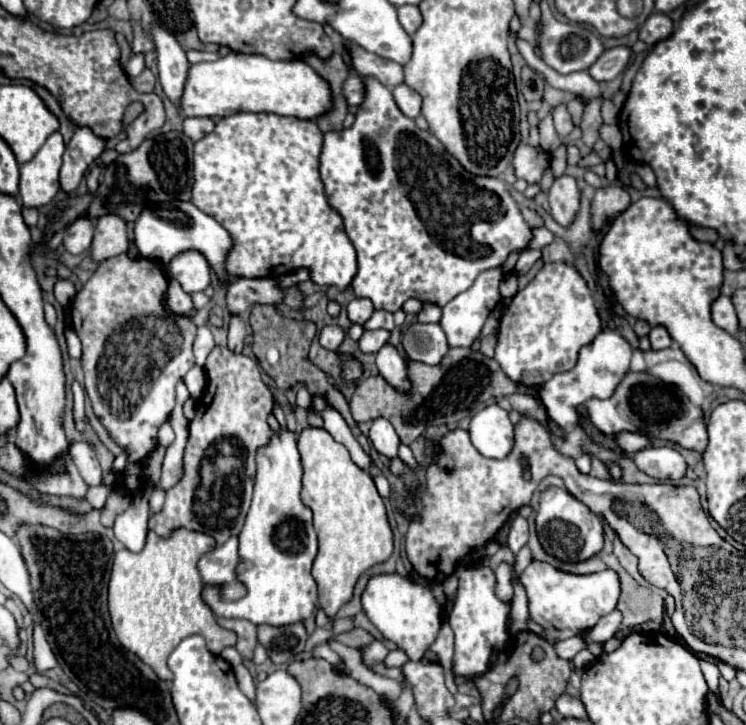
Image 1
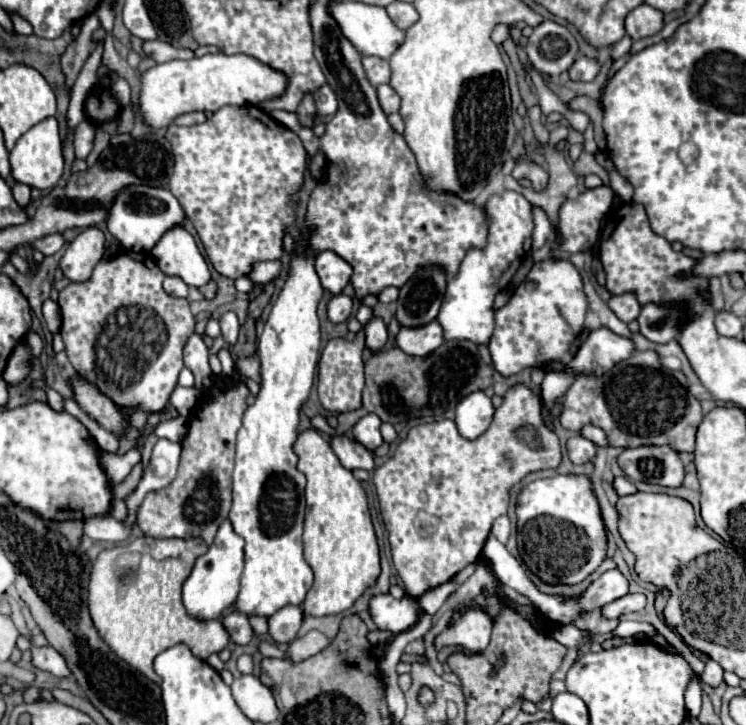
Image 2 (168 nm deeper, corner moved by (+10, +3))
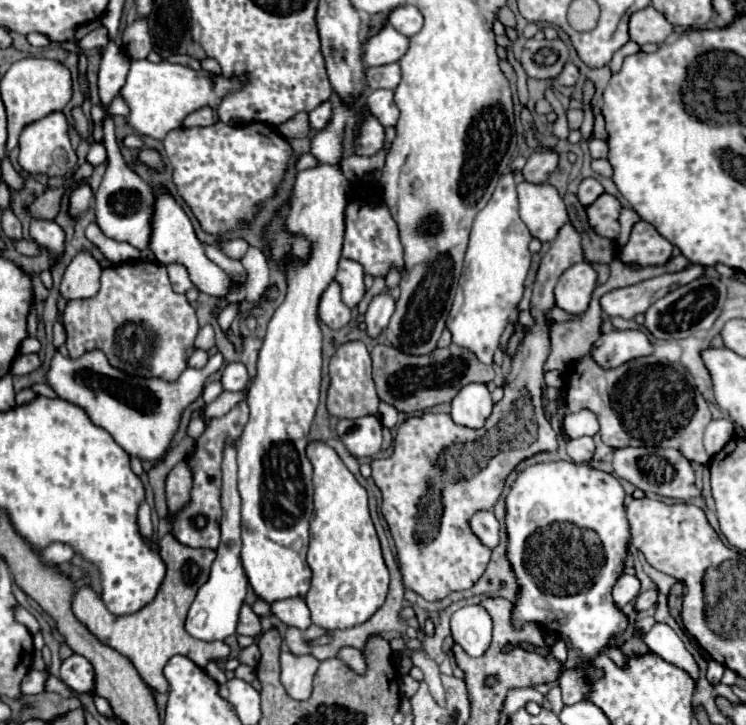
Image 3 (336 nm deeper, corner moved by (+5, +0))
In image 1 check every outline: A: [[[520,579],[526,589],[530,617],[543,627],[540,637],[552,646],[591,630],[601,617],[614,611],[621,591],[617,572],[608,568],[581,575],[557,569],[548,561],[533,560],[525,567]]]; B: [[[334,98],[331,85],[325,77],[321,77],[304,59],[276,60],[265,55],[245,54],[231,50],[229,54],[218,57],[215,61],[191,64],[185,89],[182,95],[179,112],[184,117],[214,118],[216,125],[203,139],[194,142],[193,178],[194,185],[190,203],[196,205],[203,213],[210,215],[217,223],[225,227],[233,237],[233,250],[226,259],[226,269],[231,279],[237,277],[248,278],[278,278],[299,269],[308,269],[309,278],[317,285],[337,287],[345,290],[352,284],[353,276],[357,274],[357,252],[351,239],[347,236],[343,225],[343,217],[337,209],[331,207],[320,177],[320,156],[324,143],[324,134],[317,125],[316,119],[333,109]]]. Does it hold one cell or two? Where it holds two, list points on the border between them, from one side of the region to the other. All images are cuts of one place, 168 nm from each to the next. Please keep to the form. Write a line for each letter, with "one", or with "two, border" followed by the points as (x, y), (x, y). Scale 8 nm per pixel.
A: one
B: two, border (215, 119), (234, 112), (250, 111), (273, 112), (279, 115), (313, 118), (315, 120)

